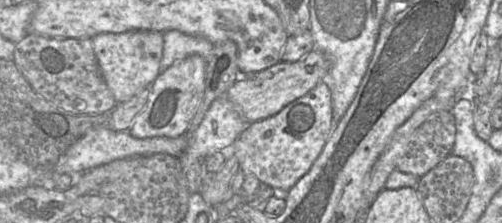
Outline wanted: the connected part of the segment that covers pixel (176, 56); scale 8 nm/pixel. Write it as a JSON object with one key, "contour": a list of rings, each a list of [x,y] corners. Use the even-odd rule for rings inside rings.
{"contour":[[[167,30],[163,33],[163,40],[161,72],[175,62],[192,55],[201,56],[206,61],[207,66],[213,57],[213,43],[204,37],[188,35],[178,30]]]}

